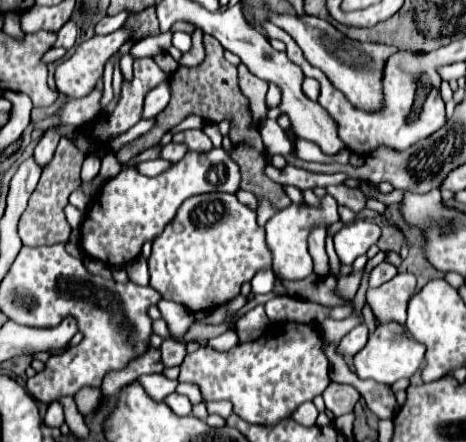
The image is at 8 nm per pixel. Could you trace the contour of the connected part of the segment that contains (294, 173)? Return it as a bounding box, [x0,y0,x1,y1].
[265,166,347,190]

